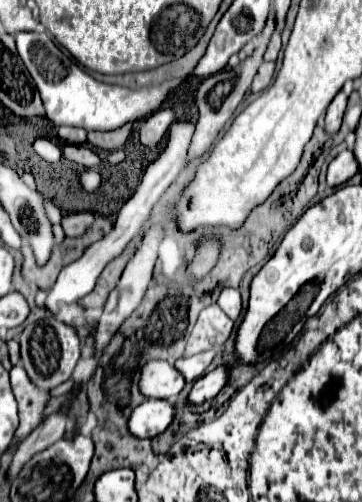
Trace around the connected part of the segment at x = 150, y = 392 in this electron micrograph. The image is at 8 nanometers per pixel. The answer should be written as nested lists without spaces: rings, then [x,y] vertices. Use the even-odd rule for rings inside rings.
[[[146,361],[140,369],[138,385],[146,399],[170,399],[182,391],[184,379],[166,361]]]

